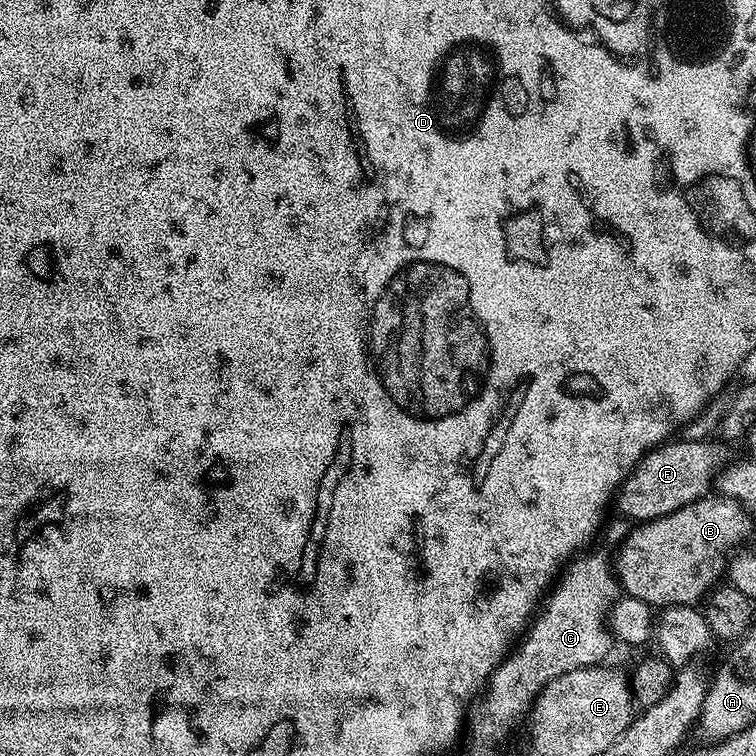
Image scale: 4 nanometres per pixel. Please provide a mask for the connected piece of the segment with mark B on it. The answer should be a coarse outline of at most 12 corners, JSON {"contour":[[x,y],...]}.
{"contour":[[709,494],[618,545],[623,595],[699,605],[750,513]]}

